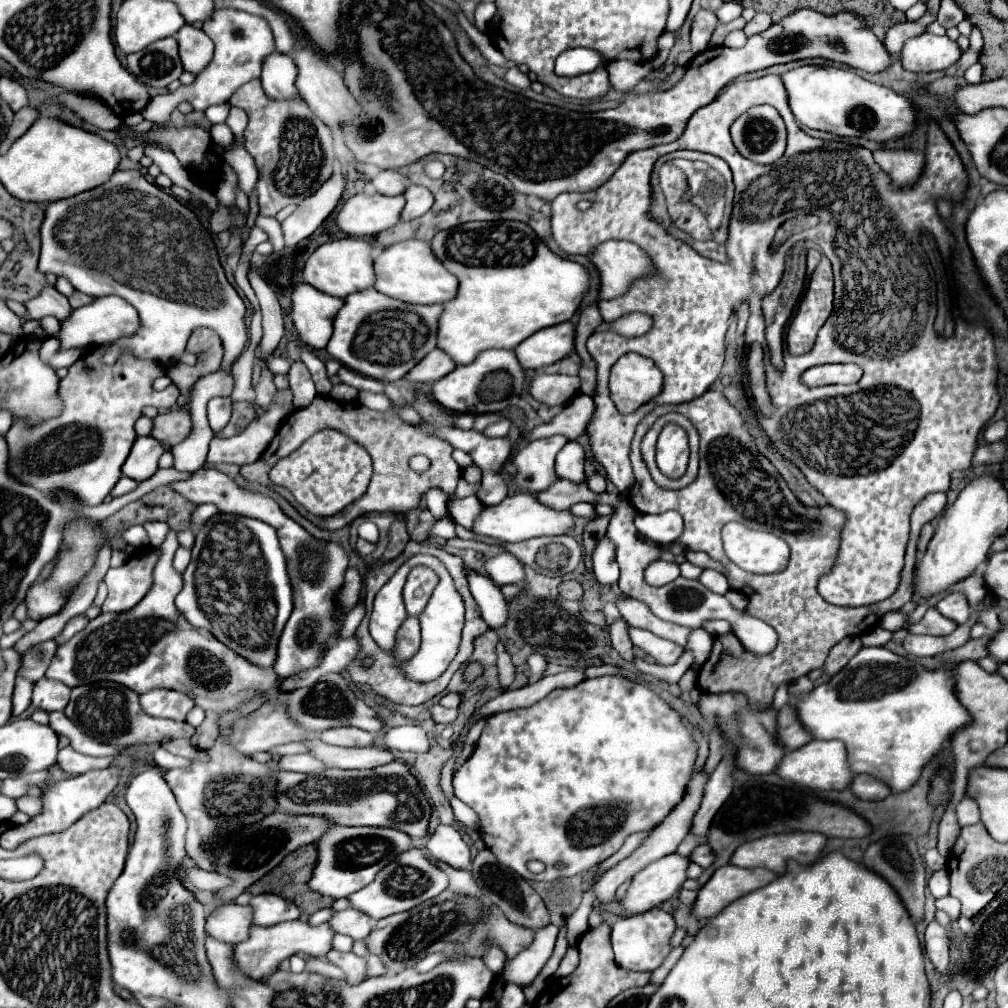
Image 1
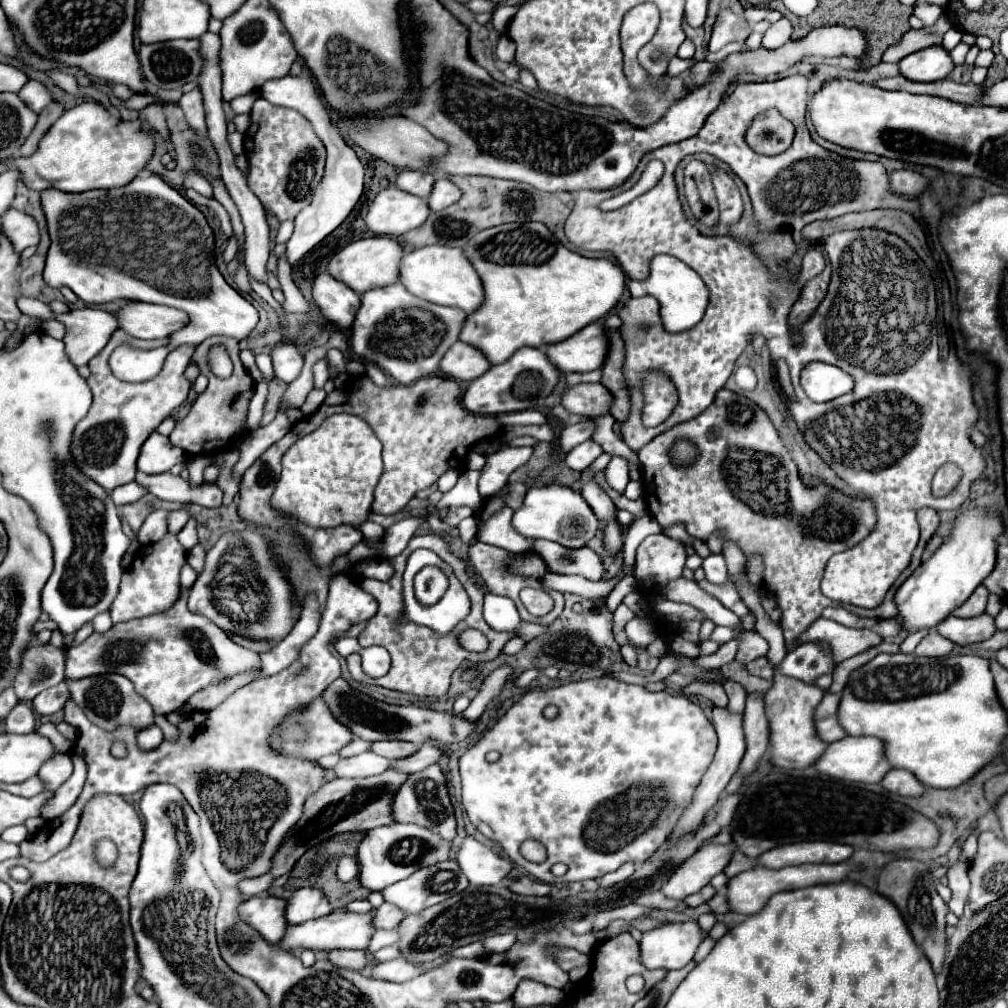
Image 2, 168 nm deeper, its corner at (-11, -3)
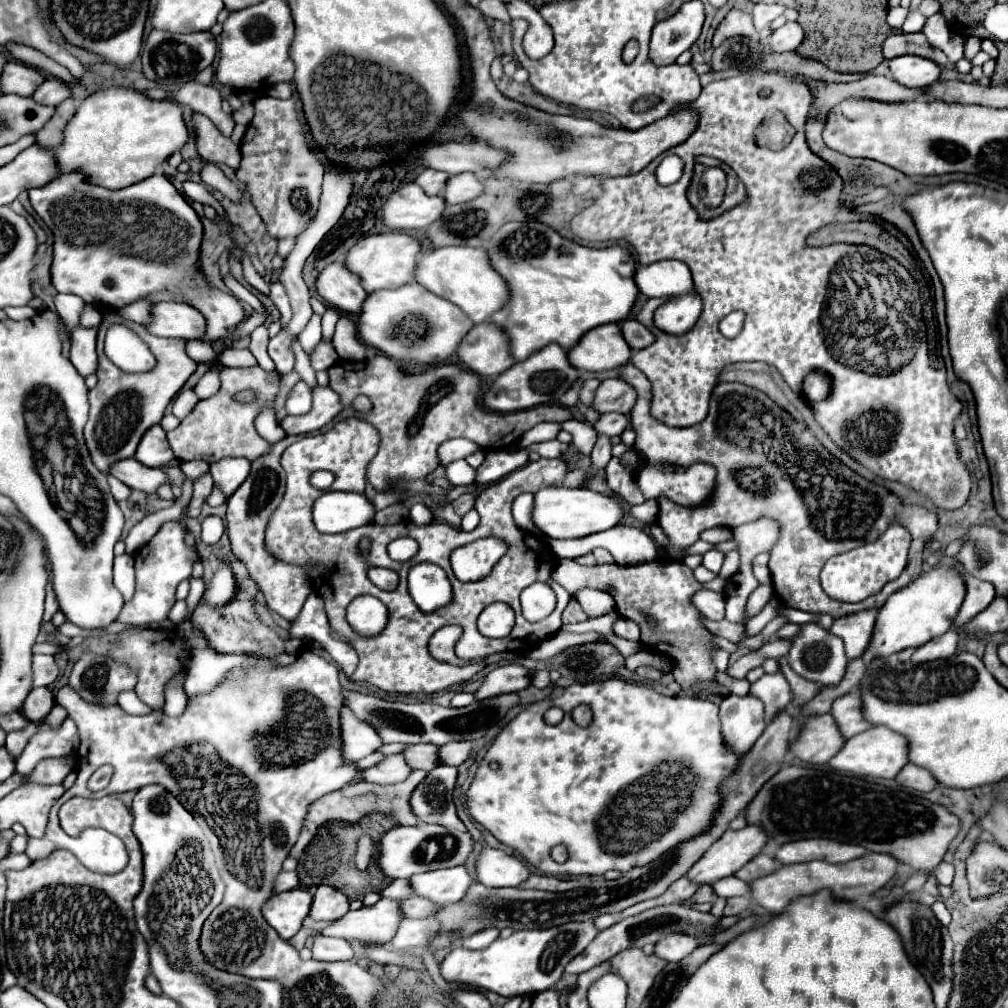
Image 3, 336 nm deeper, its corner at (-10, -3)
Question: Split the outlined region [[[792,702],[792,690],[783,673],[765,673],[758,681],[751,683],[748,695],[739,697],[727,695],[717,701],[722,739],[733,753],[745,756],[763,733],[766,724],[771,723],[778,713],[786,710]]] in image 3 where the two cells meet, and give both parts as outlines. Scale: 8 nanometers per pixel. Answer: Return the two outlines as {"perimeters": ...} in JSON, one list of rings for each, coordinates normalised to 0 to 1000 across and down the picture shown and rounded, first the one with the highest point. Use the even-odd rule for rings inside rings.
{"perimeters":[[[[759,668],[752,676],[745,678],[742,689],[754,693],[758,699],[758,714],[760,718],[765,717],[772,707],[780,704],[786,696],[786,685],[783,677],[779,674],[777,668]]],[[[721,689],[711,698],[719,739],[727,747],[739,750],[760,721],[757,696],[745,689]]]]}

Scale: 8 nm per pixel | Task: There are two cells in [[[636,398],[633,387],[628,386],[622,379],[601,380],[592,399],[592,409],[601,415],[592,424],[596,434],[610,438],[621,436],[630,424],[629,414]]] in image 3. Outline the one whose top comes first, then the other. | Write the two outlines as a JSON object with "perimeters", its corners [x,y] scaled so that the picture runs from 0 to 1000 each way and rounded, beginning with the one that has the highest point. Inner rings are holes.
{"perimeters":[[[[602,375],[596,377],[589,389],[587,406],[595,412],[606,409],[624,412],[631,395],[631,389],[623,380],[613,375]]],[[[599,410],[590,418],[587,423],[591,431],[600,432],[601,434],[616,433],[625,421],[624,412],[617,410]]]]}

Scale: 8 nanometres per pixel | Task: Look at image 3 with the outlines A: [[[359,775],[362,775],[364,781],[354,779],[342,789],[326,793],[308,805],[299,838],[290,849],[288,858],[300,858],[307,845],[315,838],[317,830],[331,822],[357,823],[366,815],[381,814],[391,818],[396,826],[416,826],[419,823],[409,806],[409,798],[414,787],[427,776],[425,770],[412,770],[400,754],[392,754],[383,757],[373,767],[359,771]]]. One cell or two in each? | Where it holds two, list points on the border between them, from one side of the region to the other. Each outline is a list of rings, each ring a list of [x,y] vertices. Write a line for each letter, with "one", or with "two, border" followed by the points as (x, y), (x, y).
A: two, border (412, 770), (399, 782), (377, 783), (364, 780)

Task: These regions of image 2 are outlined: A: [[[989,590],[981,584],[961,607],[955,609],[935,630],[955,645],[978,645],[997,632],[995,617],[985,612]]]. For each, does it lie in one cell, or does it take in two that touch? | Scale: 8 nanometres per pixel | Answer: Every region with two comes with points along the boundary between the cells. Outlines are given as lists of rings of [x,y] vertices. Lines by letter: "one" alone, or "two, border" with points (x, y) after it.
A: two, border (985, 612), (969, 617), (951, 615)

